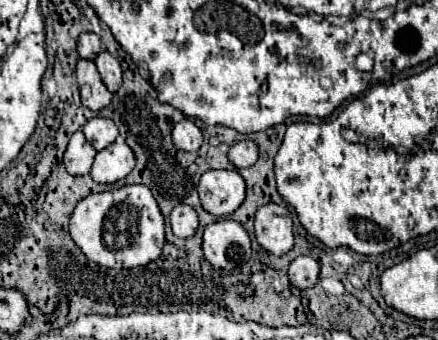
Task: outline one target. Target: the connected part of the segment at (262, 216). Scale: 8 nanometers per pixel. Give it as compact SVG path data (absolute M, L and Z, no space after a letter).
M263 205L255 215L255 239L265 251L285 255L293 247L293 221L289 209L283 205Z

